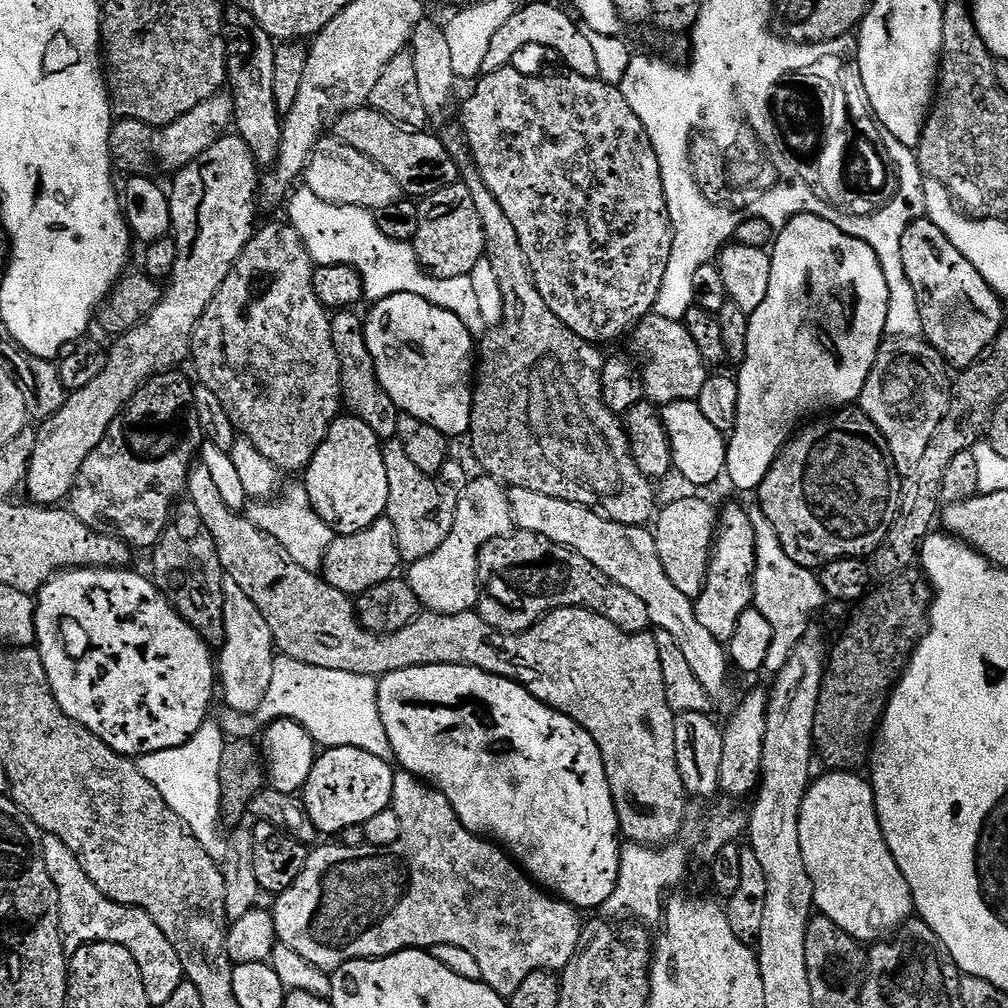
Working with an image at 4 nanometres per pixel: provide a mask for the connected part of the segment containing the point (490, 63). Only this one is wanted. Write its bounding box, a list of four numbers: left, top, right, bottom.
[481,4,599,78]

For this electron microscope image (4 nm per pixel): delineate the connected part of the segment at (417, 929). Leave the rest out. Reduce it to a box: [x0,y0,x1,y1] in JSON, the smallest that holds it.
[270,770,581,998]

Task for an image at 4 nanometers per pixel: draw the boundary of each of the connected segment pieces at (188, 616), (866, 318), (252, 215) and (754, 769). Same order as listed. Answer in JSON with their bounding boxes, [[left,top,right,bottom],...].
[[150,502,224,646],[726,213,889,493],[24,134,262,506],[718,688,769,802]]

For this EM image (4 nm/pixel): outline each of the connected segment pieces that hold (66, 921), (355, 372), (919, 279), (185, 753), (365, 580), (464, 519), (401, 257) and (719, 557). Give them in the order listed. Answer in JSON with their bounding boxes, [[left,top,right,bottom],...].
[[42,835,184,1006],[330,310,400,441],[901,218,1005,369],[139,654,396,862],[322,518,401,598],[406,474,513,614],[287,186,490,338],[694,504,756,645]]

